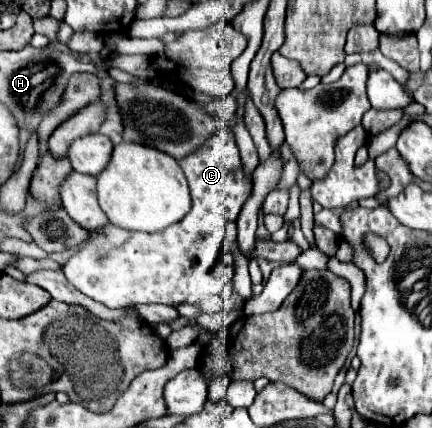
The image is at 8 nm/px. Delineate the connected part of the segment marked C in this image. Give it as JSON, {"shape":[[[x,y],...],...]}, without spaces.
{"shape":[[[220,128],[196,154],[180,160],[180,166],[188,178],[188,186],[192,192],[192,210],[176,224],[164,228],[162,232],[148,234],[148,232],[134,232],[134,230],[120,230],[120,226],[112,226],[110,222],[98,230],[90,230],[84,246],[70,256],[64,264],[64,274],[70,284],[74,284],[84,296],[108,306],[108,308],[126,308],[136,304],[180,304],[188,298],[188,276],[192,266],[200,258],[200,254],[212,254],[222,250],[224,242],[224,226],[238,218],[244,202],[250,196],[252,184],[244,172],[244,164],[240,158],[240,150],[236,146],[236,138],[232,130]]]}

